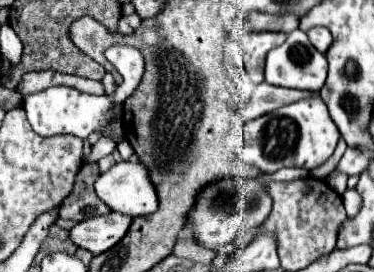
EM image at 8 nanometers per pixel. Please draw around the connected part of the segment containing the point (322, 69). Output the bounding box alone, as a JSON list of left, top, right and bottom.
[266,29,326,91]

